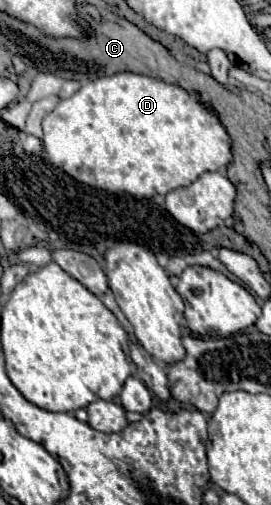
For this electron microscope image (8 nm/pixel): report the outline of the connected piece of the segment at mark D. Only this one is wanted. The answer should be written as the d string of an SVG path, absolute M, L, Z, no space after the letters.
M137 73L99 77L83 85L73 97L59 101L43 119L43 147L51 163L73 179L109 193L129 193L139 199L187 187L201 173L223 171L231 163L231 139L225 127L211 109L199 103L195 93Z

